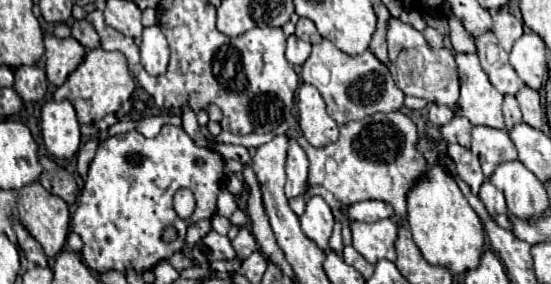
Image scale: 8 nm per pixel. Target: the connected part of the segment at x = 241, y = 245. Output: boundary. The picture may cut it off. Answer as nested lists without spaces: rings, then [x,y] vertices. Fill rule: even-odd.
[[[245,228],[239,230],[237,238],[235,238],[231,244],[233,244],[235,252],[237,252],[237,260],[245,260],[247,256],[251,256],[251,254],[257,250],[257,242],[255,242],[255,238],[253,238],[251,232],[245,230]]]

